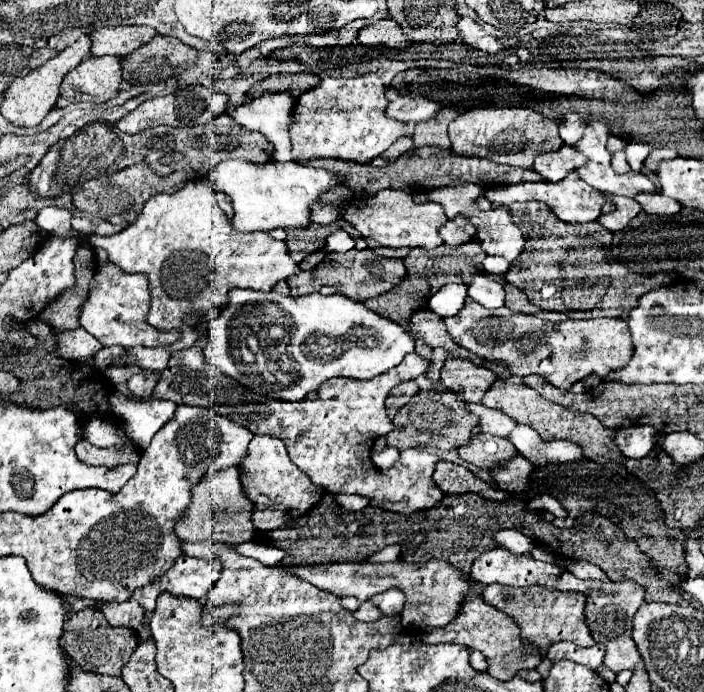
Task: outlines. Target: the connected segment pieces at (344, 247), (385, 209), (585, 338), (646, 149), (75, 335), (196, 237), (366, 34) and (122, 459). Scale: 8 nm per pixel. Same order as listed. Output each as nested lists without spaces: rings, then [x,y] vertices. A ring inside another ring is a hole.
[[[336,230],[334,234],[330,234],[326,238],[326,246],[324,246],[328,252],[348,252],[354,248],[354,240],[348,232],[344,230]]]
[[[380,190],[372,198],[352,198],[344,206],[344,220],[348,220],[364,238],[372,238],[380,246],[420,246],[426,250],[432,250],[442,244],[442,238],[438,234],[438,228],[448,218],[444,208],[436,202],[424,202],[414,204],[410,192],[404,190]]]
[[[466,298],[464,308],[456,316],[442,320],[458,346],[486,360],[506,362],[512,374],[540,374],[560,390],[568,390],[572,382],[594,372],[604,380],[612,370],[624,368],[632,356],[632,336],[622,318],[546,322],[522,312],[512,312],[506,306],[488,312],[488,308]]]
[[[626,142],[624,152],[626,152],[626,160],[630,164],[632,170],[640,170],[642,162],[646,160],[646,156],[650,154],[652,144],[646,142]]]
[[[84,328],[72,330],[72,332],[60,332],[54,330],[58,338],[58,354],[70,360],[82,360],[82,358],[94,358],[96,352],[102,348],[102,344],[92,338]]]
[[[188,182],[182,190],[174,194],[156,194],[142,208],[138,220],[126,230],[114,236],[90,236],[90,244],[108,252],[112,264],[120,266],[124,272],[148,274],[152,308],[148,312],[148,322],[160,330],[180,328],[182,316],[188,312],[214,312],[228,304],[228,290],[250,288],[270,292],[276,282],[298,274],[298,264],[288,256],[286,244],[274,240],[268,232],[238,232],[232,224],[222,224],[222,208],[214,202],[214,188],[208,182]]]
[[[380,18],[366,24],[358,32],[358,42],[364,46],[388,46],[388,48],[406,48],[410,40],[402,32],[400,24],[392,18]]]
[[[80,440],[76,444],[76,456],[86,464],[106,466],[106,468],[116,468],[116,466],[126,464],[126,462],[136,464],[140,460],[140,454],[134,454],[130,448],[122,448],[122,450],[98,448],[98,446],[92,446],[88,440]]]

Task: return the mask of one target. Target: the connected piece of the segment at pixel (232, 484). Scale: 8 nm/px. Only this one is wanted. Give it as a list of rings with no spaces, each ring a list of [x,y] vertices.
[[[238,470],[216,472],[216,476],[206,476],[194,490],[188,516],[186,520],[180,520],[176,532],[180,534],[180,540],[186,542],[204,542],[212,538],[216,542],[236,544],[236,542],[256,540],[258,530],[252,524],[252,506],[254,506],[252,500],[246,496],[240,484]]]

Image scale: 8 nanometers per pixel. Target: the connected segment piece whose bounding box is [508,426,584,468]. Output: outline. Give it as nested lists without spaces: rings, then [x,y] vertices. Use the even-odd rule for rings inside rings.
[[[516,426],[508,440],[534,468],[542,468],[546,464],[568,464],[584,458],[578,444],[570,440],[542,440],[540,434],[532,432],[528,426]]]

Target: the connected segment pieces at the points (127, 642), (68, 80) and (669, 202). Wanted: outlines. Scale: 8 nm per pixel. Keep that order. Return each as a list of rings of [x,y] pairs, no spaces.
[[[86,608],[74,616],[68,616],[60,644],[68,652],[68,656],[74,662],[78,662],[82,670],[96,672],[96,674],[108,674],[108,676],[120,676],[122,668],[128,664],[132,652],[138,646],[138,636],[130,628],[110,626],[98,608]]]
[[[92,56],[68,72],[62,82],[58,108],[72,102],[106,102],[116,98],[122,84],[122,62],[116,56]]]
[[[656,192],[656,194],[640,194],[636,198],[636,202],[642,206],[644,212],[650,214],[662,214],[662,216],[670,216],[676,214],[680,210],[680,204],[676,204],[676,200]]]

